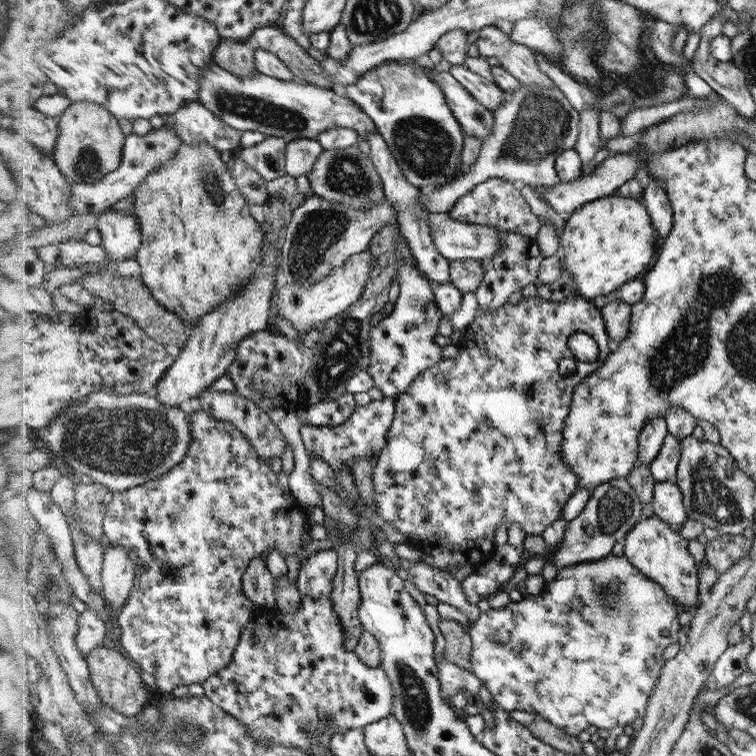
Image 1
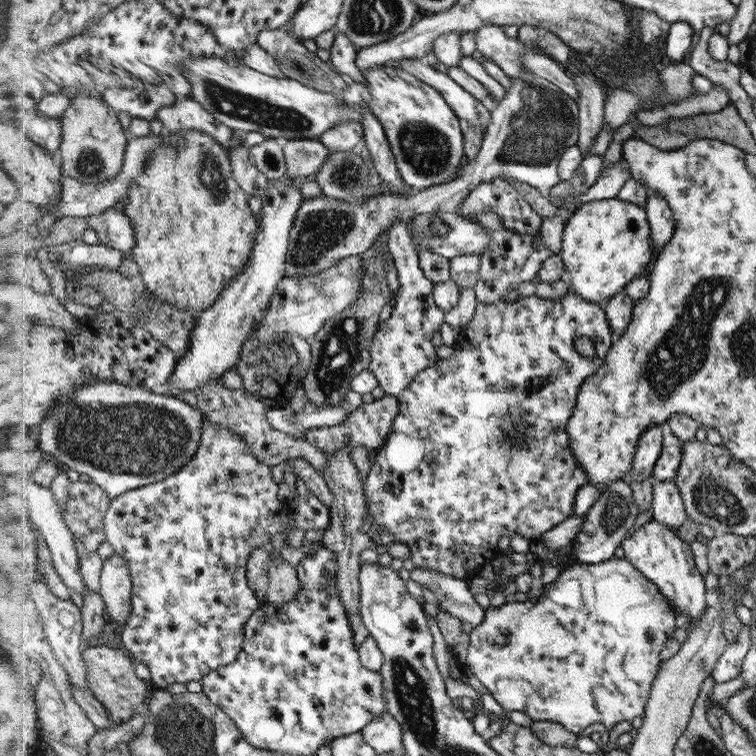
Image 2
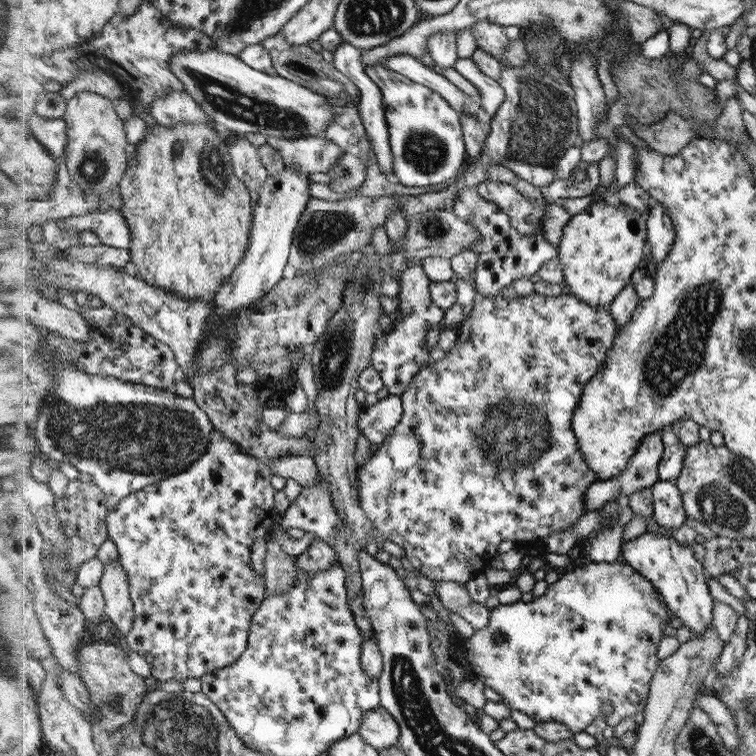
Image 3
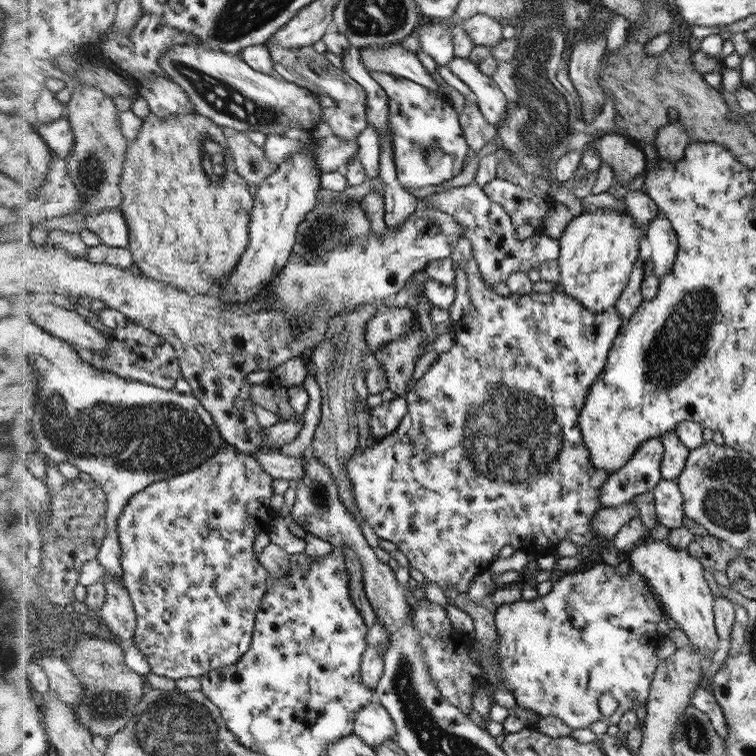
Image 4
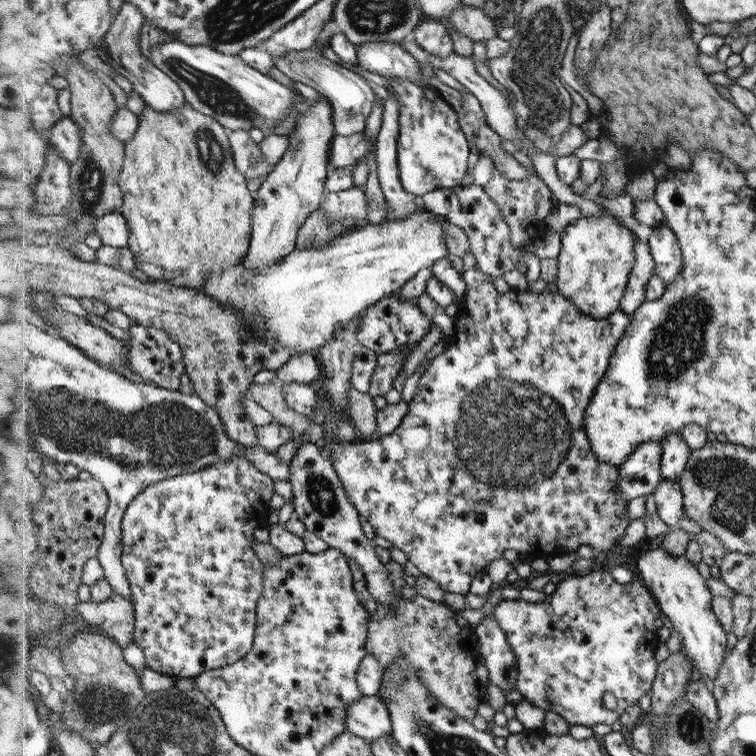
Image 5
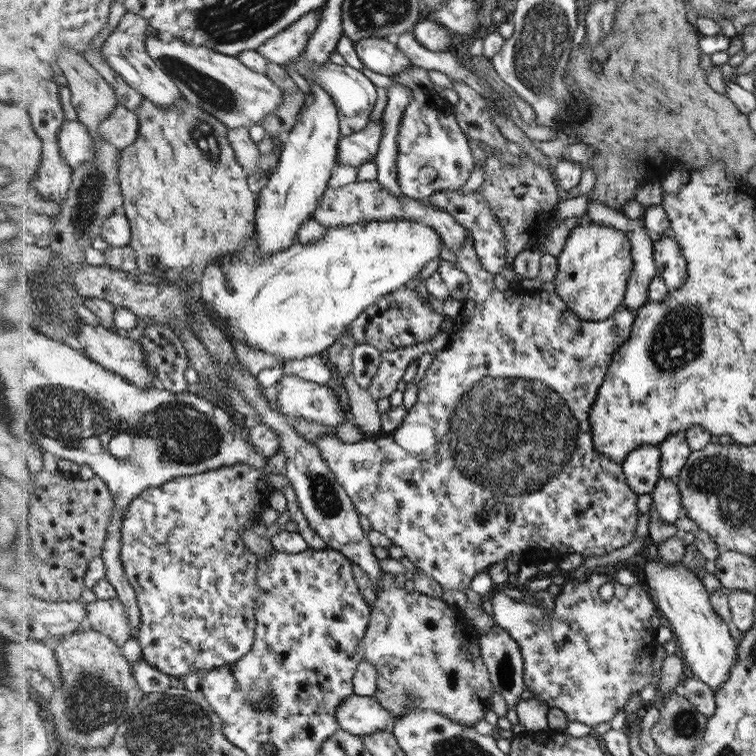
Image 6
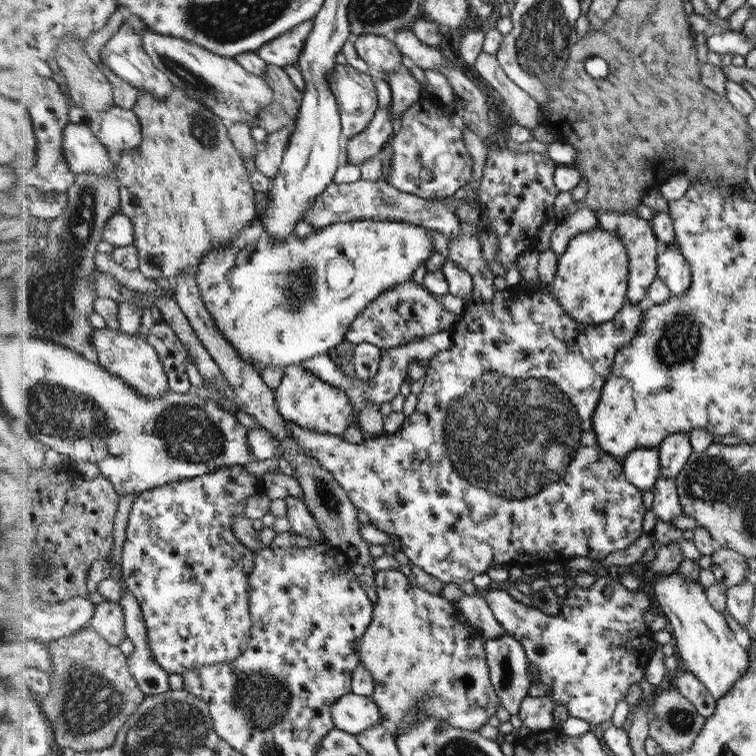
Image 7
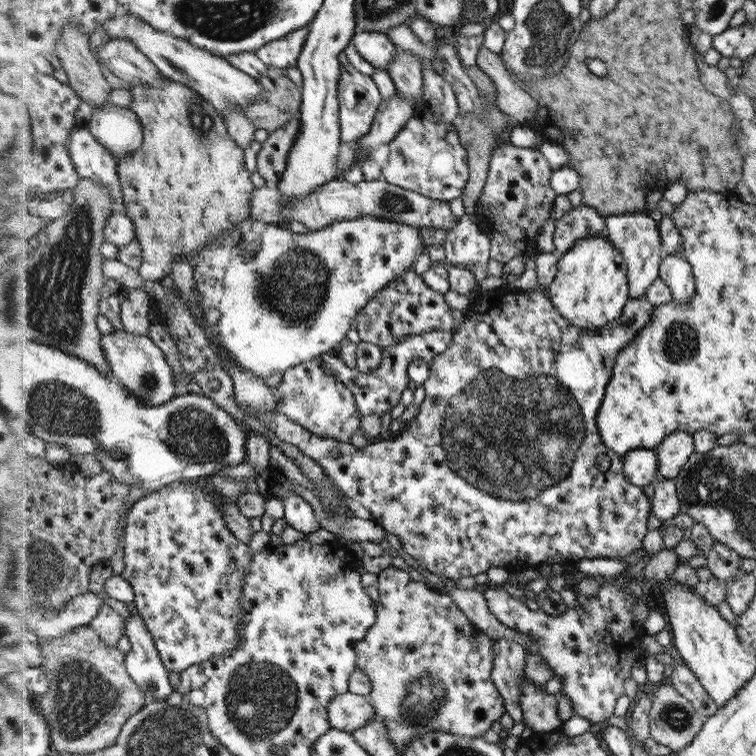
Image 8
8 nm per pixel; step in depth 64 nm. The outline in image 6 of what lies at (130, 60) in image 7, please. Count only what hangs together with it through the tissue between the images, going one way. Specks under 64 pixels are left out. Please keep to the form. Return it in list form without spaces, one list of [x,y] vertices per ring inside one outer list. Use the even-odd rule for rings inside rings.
[[[127,11],[121,22],[116,26],[102,47],[107,62],[119,73],[133,88],[139,91],[144,98],[152,99],[158,105],[172,105],[182,99],[184,94],[174,82],[174,79],[164,69],[157,65],[147,48],[147,38],[152,28],[148,19],[142,14]]]

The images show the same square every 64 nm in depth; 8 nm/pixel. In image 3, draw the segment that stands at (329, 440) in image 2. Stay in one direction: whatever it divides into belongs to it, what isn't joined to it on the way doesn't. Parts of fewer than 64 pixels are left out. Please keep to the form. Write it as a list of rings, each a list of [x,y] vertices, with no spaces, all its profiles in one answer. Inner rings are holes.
[[[389,394],[374,405],[361,404],[356,416],[358,434],[366,436],[373,447],[378,447],[393,433],[404,412],[398,395]]]

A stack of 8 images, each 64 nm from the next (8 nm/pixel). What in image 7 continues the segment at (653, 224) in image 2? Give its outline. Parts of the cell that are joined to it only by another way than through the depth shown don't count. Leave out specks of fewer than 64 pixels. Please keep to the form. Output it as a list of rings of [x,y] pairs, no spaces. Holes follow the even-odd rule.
[[[671,245],[666,251],[657,254],[657,275],[671,290],[671,294],[684,294],[692,285],[691,271],[677,245]]]

